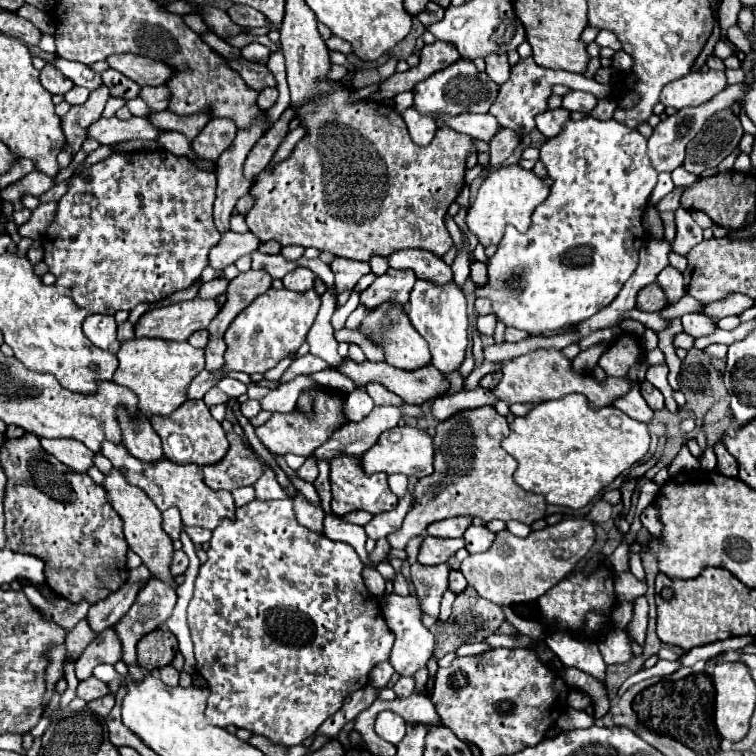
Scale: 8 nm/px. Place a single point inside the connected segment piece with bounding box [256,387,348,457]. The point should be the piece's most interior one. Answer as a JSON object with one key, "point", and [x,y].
{"point":[294,432]}

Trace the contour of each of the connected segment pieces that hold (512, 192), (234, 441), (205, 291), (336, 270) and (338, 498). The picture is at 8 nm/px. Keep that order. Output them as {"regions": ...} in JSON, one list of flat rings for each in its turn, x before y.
{"regions":[[[520,165,500,167,494,173,490,173,482,183,478,197,470,205,470,211,466,215,466,227,478,237,478,241,484,247,498,245,508,223,512,223,522,233,530,229,530,217,534,209,548,197,548,193,550,189,542,183,540,177,534,175,534,171,522,169]],[[226,433,230,441,230,449,224,455,222,461,214,465,206,465,204,469,204,481,210,485,210,489,238,489,244,485,252,485,262,473,264,463,256,461,254,451,248,449,240,435]],[[223,277,203,283,198,293,199,297,203,299,216,299,226,291,228,284,229,281]],[[336,257,330,263,330,267,332,267,332,273,336,277,334,287,338,293,354,289,358,279,370,271,370,265,366,261,350,261,350,259,342,259,342,257]],[[358,455,336,457,336,461,330,461,330,485,332,485,332,511,334,511,334,515,344,515,348,511,358,511,358,509,378,515,384,511,392,511,398,503,398,497,388,487,388,475,386,473,364,475,362,469,358,469]]]}

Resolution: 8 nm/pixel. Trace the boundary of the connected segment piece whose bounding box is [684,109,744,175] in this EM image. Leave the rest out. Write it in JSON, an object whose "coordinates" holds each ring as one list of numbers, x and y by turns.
{"coordinates":[[730,109,712,115,704,129,688,143,684,169,702,175,706,169,720,165,738,147,742,135,740,119]]}

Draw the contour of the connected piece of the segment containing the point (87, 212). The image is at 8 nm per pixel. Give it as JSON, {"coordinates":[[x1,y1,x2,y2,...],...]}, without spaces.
{"coordinates":[[166,149,156,151,130,151,130,153,114,153,108,159,88,167,82,175,76,175,70,183,68,193,58,201,58,211,48,227,42,247,44,247,44,261,50,267,50,273,56,275,56,287,62,289,64,295,72,297,72,301,86,309,88,313,102,313,102,315,114,315,116,311,132,311,138,303,154,303,160,301,180,289,190,287,202,273,202,269,208,265,208,253,210,249,220,241,220,233,216,231,212,209,216,199,216,171,200,169,196,163,192,163,188,157,176,157]]}

